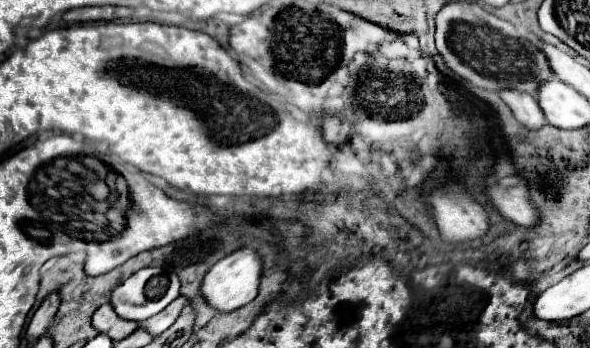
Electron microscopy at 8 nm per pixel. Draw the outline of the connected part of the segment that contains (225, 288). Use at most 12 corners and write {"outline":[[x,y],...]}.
{"outline":[[240,248],[212,266],[200,290],[232,312],[258,296],[262,256]]}

